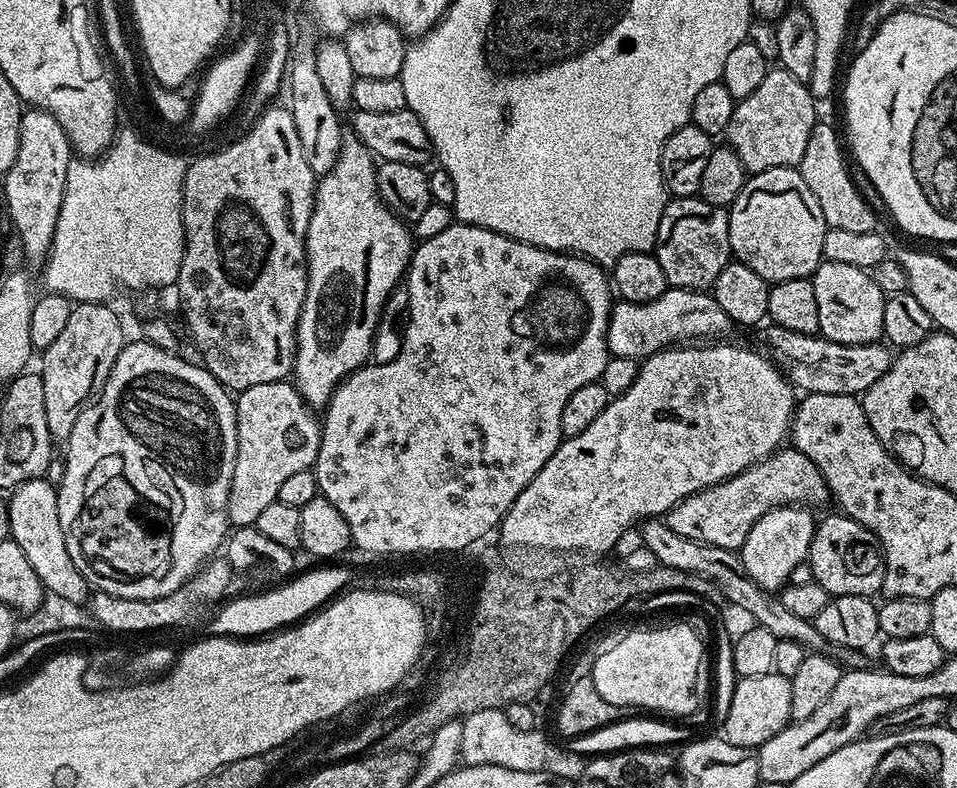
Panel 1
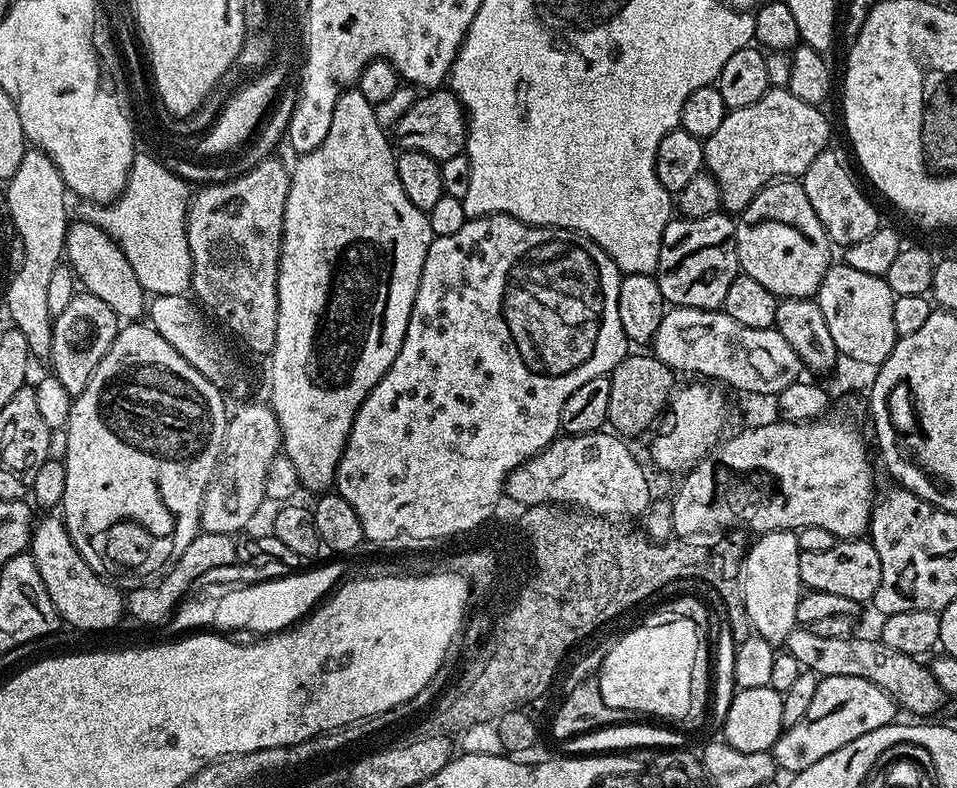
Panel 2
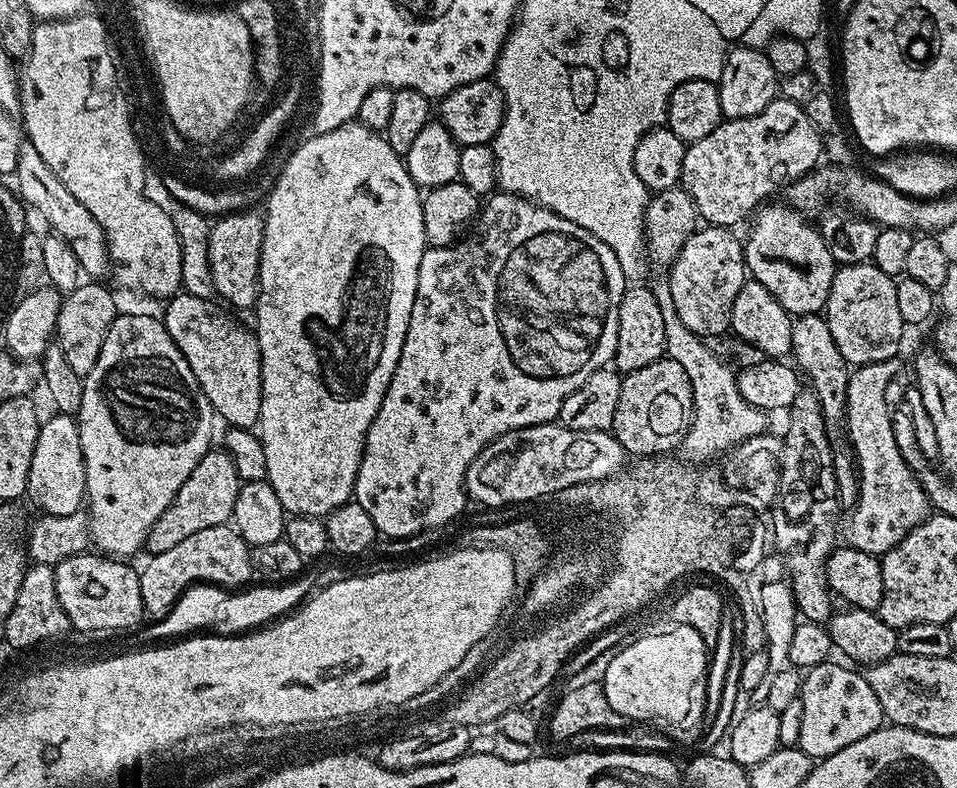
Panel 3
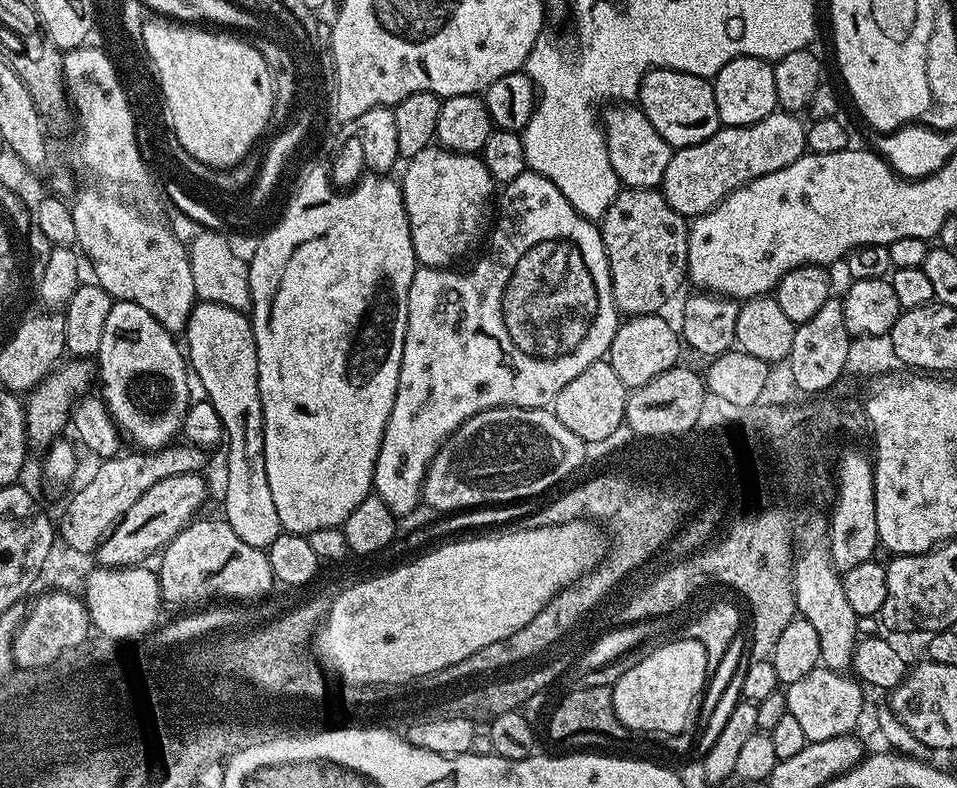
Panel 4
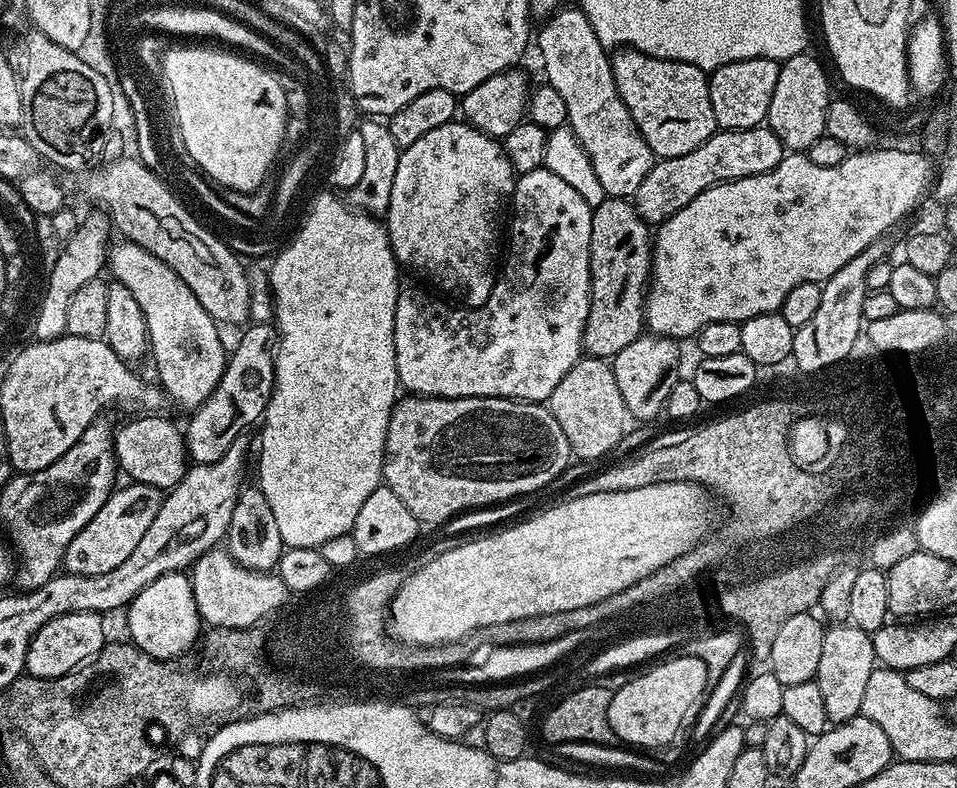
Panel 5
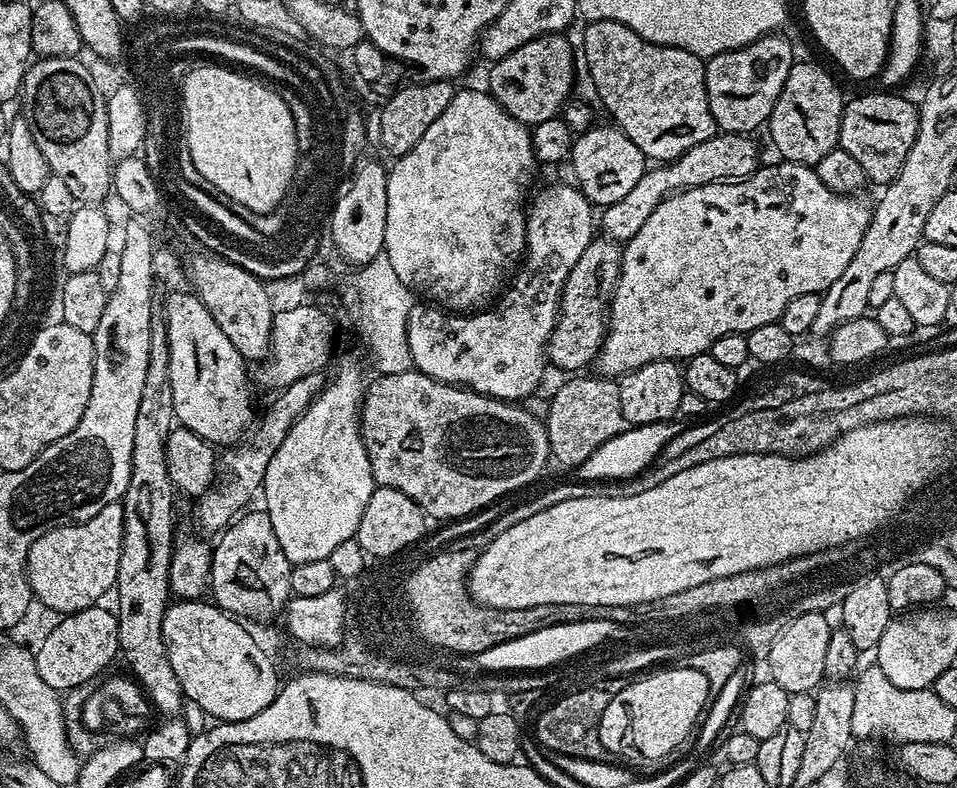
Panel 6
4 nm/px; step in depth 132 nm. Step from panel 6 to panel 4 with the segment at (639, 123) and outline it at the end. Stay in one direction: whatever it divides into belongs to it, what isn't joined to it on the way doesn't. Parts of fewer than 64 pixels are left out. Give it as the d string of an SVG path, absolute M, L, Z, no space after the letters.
M652 68L642 78L638 106L650 118L650 126L666 138L673 150L701 144L722 125L718 118L718 102L714 102L712 80L669 68Z

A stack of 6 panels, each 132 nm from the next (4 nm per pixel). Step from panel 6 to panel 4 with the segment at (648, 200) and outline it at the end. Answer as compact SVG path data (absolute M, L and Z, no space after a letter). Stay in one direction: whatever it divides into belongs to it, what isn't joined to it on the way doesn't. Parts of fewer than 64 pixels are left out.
M777 110L771 112L764 120L737 128L722 126L710 138L703 140L701 144L675 149L669 164L666 166L666 174L662 174L659 192L666 198L668 205L674 210L678 210L678 214L682 214L685 218L695 218L706 214L742 185L749 184L754 178L774 174L774 170L782 170L782 166L790 166L790 162L794 162L798 157L804 155L806 151L804 143L806 124L803 119L801 119L802 121L800 119L799 115Z

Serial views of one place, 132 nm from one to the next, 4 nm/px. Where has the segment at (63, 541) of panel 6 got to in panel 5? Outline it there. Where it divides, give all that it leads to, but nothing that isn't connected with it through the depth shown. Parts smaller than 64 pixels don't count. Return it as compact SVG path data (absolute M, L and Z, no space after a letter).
M135 482L125 483L125 488L117 487L108 501L94 514L94 518L66 546L63 567L74 574L93 576L94 574L106 574L114 570L114 566L122 566L126 558L134 551L134 546L142 542L142 534L150 530L150 522L160 509L162 499L161 489L149 484L138 484Z

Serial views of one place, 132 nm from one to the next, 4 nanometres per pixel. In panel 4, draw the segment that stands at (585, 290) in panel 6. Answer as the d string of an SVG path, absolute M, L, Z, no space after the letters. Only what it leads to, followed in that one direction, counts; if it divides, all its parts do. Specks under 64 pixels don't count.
M624 188L610 202L604 219L599 221L600 237L610 266L610 282L617 313L625 317L650 316L661 311L660 307L686 284L688 275L689 221L666 202L666 198L654 188Z

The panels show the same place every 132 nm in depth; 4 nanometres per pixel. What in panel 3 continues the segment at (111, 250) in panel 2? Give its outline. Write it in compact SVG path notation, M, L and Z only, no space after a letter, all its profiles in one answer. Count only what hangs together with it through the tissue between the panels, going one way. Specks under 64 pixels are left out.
M24 142L20 145L14 179L14 188L20 200L32 212L36 211L52 227L49 229L55 235L61 236L66 246L70 246L70 250L74 250L74 258L78 258L81 273L88 278L107 277L110 272L110 261L104 242L104 229L98 226L94 214L90 214L90 210L86 210L86 206L82 206L78 198L74 198L70 190L66 190L66 186L62 186L58 174L54 174L54 170L50 170L50 166L42 162L42 154L38 154L38 150L34 150L30 143Z

